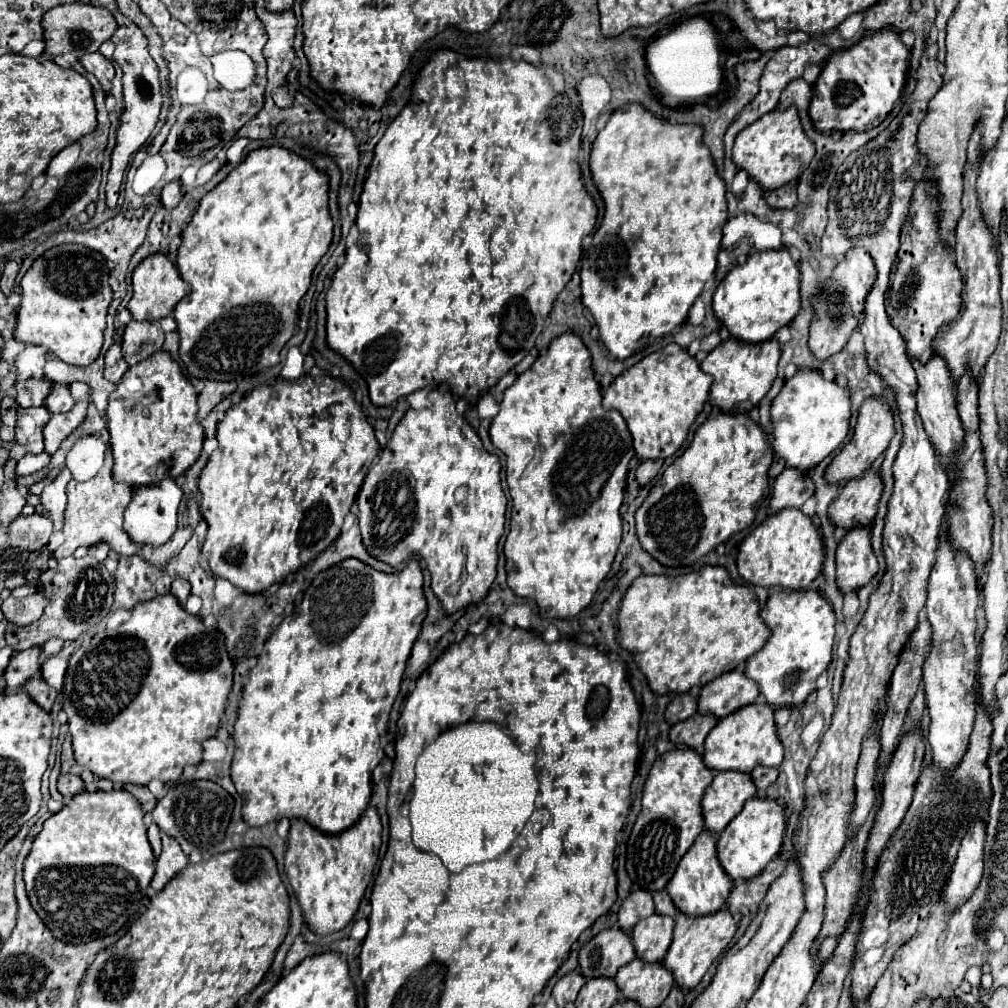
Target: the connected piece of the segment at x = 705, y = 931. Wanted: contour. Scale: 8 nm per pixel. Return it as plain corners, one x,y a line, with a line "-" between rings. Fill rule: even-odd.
719,910
711,916
699,916
699,918
687,918
687,916
679,914
675,918
675,922
677,922
675,936
673,936
671,948
669,948
663,964
665,964
665,968
671,970
675,984
681,990
691,990
701,982
703,974
709,970
713,960
717,960
725,952
727,944
731,942
731,938
737,932
737,922
729,912
723,912
723,910

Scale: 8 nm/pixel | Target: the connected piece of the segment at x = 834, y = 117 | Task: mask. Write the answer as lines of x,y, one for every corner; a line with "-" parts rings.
881,30
865,36
849,50
835,52
823,64
821,74
815,84
815,94
809,106
809,116
815,130
833,132
833,130
855,130
865,132
879,126
893,104
899,100
905,86
909,50
903,46
901,38
893,30

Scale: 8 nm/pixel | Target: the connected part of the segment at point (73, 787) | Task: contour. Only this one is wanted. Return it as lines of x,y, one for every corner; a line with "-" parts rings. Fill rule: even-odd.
63,774
63,776
59,776
59,780
57,780
57,790
63,794
65,800
69,800
69,798
73,798
75,794
83,792
85,786
83,786
83,780
81,780
79,776
75,776
75,774

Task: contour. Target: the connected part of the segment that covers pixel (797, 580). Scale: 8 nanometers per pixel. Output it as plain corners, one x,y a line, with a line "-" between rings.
785,508
769,516
761,526
757,526
739,546
737,570
739,576
755,586
779,586
783,590
807,590
823,568
823,542
813,526
811,518
801,510

